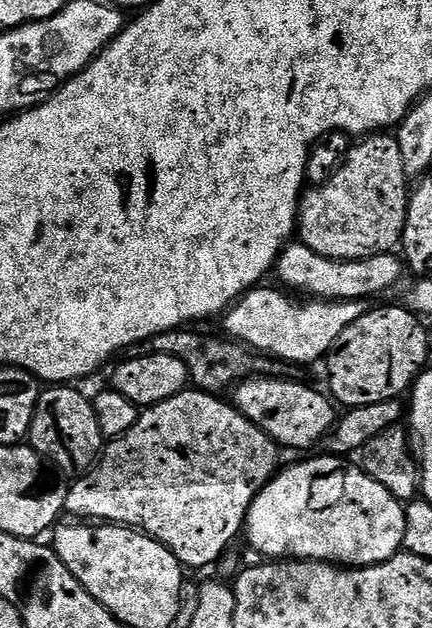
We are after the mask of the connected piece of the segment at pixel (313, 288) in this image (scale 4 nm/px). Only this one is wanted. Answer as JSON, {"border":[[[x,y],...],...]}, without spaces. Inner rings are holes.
{"border":[[[290,243],[278,256],[276,274],[278,273],[279,279],[283,281],[281,284],[287,290],[299,289],[300,292],[306,293],[302,295],[309,295],[314,299],[366,301],[373,293],[382,293],[401,279],[402,269],[404,273],[404,261],[401,256],[394,256],[398,255],[388,252],[377,253],[359,261],[333,261],[312,251],[312,247],[301,243]]]}

